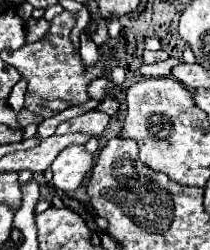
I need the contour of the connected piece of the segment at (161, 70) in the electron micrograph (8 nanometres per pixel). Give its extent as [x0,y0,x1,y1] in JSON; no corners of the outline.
[136,59,180,77]

